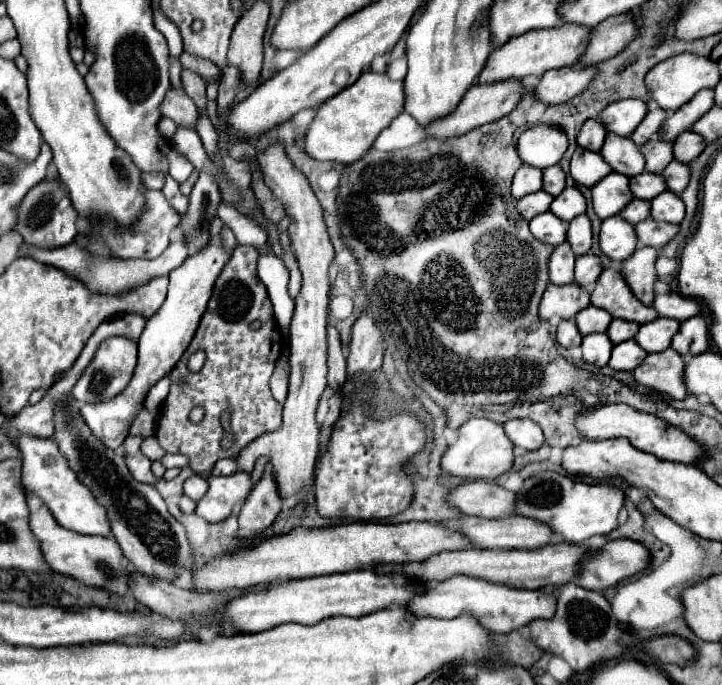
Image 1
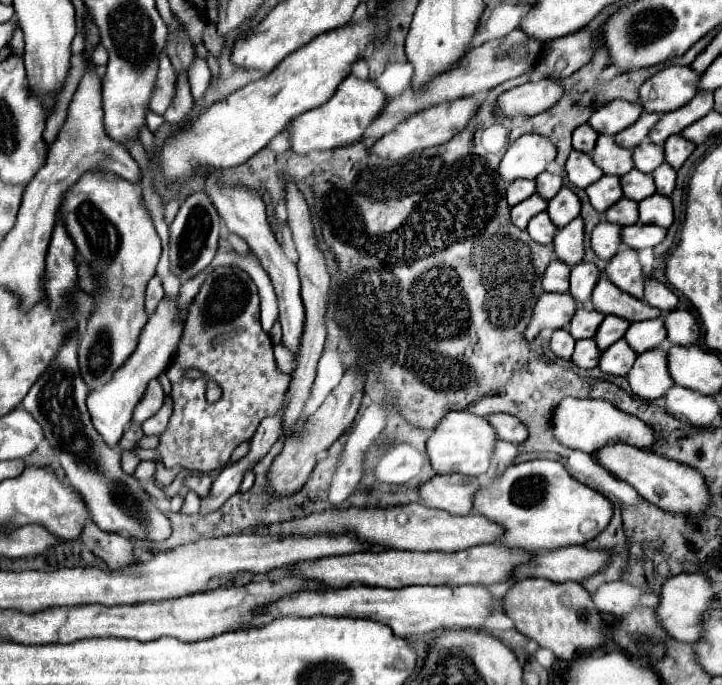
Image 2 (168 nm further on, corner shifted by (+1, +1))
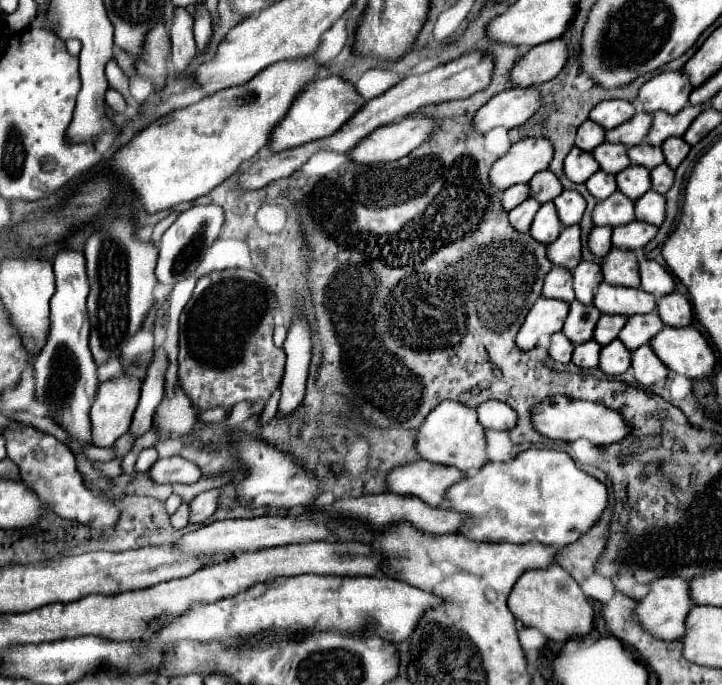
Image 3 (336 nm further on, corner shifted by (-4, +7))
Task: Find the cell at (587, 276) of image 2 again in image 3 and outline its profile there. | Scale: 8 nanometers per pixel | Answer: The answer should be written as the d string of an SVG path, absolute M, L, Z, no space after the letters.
M581 261L577 269L573 269L573 289L575 289L577 301L581 301L583 305L589 305L601 281L603 281L601 267L595 261Z

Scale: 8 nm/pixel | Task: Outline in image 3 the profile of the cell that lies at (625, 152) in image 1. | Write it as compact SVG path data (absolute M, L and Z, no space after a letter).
M603 143L603 145L595 147L593 157L597 159L599 167L605 173L613 173L613 175L631 165L629 155L627 155L627 147L619 145L619 143Z

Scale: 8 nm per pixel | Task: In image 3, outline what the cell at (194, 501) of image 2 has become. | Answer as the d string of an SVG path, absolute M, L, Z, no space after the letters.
M183 503L183 505L171 515L171 525L173 525L175 529L183 529L183 527L187 527L187 523L189 523L189 503Z

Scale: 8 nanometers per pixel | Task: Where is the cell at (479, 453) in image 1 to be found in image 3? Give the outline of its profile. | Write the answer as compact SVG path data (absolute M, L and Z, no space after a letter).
M443 401L427 415L425 423L417 431L415 447L425 461L451 465L465 473L475 473L487 463L485 427L477 421L475 409L457 401Z

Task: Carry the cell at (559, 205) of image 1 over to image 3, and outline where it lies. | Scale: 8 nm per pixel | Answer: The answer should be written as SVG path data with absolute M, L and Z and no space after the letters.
M563 191L559 197L553 199L559 219L563 225L575 225L581 221L585 211L585 199L577 191Z

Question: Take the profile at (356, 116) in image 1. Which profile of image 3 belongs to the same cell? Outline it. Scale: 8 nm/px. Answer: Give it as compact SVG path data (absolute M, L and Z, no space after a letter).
M337 75L313 81L293 101L285 119L273 129L269 145L273 151L285 151L285 149L293 149L297 145L305 145L309 141L329 137L333 133L337 133L337 129L341 129L341 125L345 125L345 121L349 121L349 117L353 117L353 113L357 113L357 109L361 109L365 103L367 101L357 93L357 89Z

